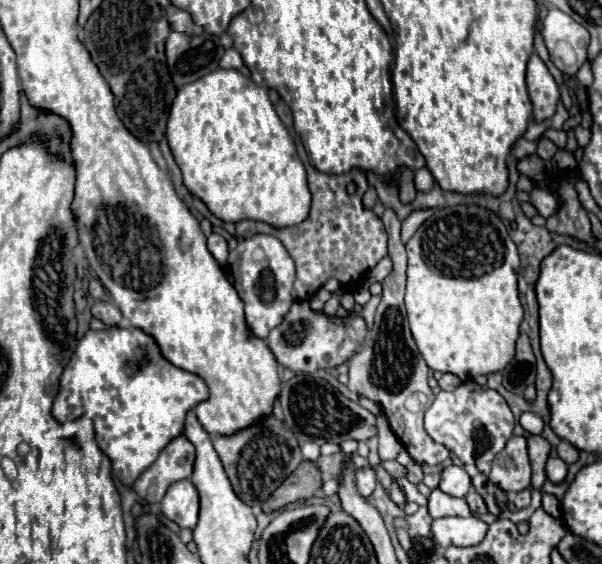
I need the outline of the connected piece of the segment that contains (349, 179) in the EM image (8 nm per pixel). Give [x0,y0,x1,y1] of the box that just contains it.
[236,147,388,301]

